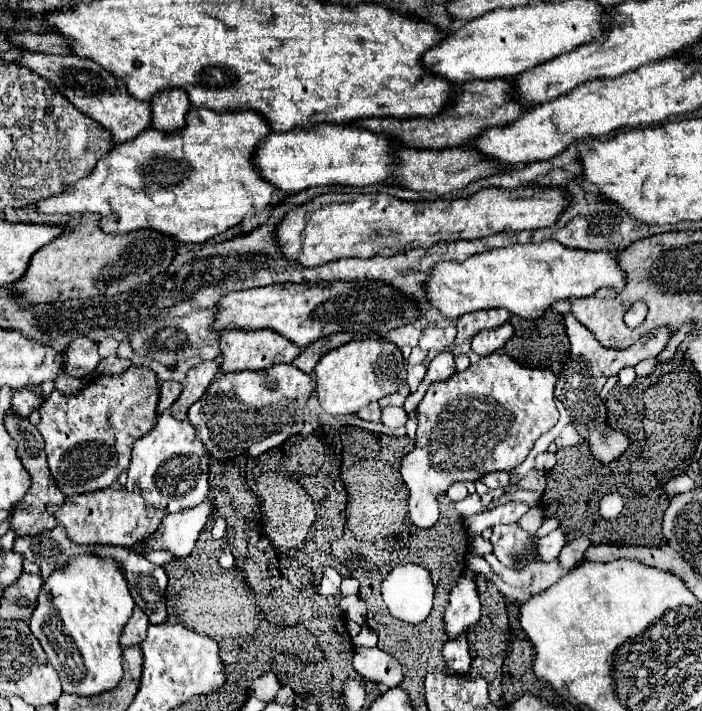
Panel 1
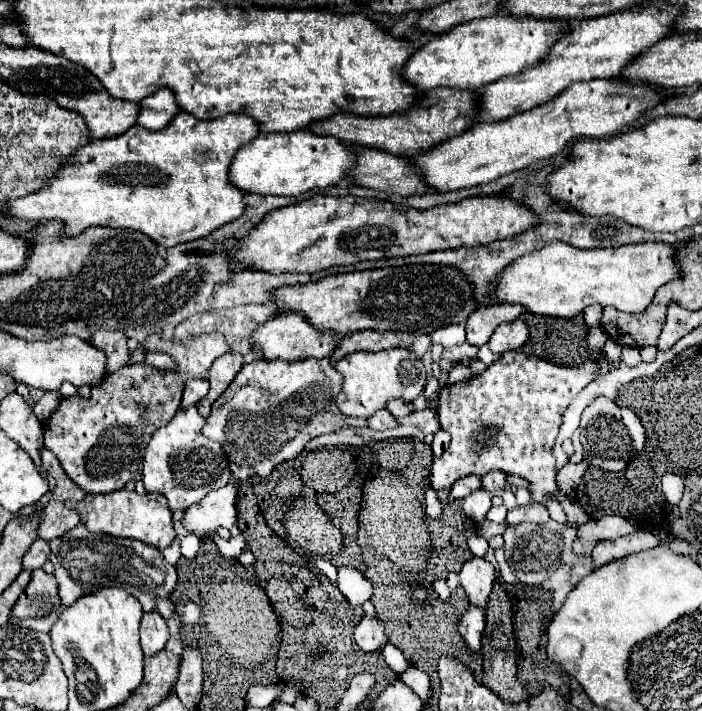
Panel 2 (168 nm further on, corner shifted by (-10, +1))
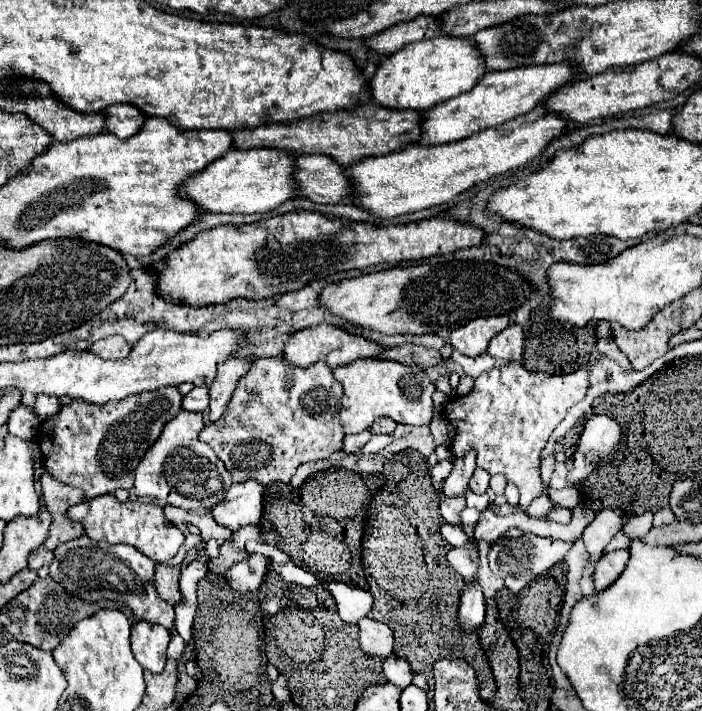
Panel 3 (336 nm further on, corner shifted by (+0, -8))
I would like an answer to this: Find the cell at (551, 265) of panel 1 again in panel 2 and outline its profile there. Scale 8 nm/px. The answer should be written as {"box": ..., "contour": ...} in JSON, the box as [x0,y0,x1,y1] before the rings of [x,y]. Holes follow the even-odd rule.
{"box":[488,241,680,317],"contour":[[[552,241],[546,247],[514,259],[488,293],[492,305],[520,303],[530,313],[548,317],[576,317],[588,305],[610,305],[618,311],[644,311],[656,289],[672,281],[680,269],[674,263],[676,247],[664,243],[622,245],[618,249],[576,249],[564,241]]]}

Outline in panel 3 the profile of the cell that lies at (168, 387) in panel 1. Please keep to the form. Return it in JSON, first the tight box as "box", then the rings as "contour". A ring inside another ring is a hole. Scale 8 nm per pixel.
{"box":[182,388,210,412],"contour":[[[194,388],[188,396],[184,396],[182,400],[182,408],[190,410],[190,412],[204,412],[208,408],[210,396],[208,396],[208,388]]]}

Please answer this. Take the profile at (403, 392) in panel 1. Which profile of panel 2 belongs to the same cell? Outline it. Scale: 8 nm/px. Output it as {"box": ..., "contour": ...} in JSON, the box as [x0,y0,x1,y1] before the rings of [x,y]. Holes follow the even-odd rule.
{"box":[386,399,414,419],"contour":[[[392,399],[392,401],[388,401],[388,403],[386,403],[386,409],[388,409],[392,415],[396,415],[396,419],[406,417],[406,415],[410,415],[410,413],[414,411],[412,403],[402,401],[402,399]]]}

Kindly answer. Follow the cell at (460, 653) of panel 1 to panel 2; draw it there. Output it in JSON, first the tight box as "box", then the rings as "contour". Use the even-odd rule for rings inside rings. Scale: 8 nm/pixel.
{"box":[460,607,484,651],"contour":[[[468,607],[468,611],[460,619],[460,635],[464,637],[464,643],[470,647],[470,651],[480,651],[480,639],[484,629],[484,609],[480,607]]]}

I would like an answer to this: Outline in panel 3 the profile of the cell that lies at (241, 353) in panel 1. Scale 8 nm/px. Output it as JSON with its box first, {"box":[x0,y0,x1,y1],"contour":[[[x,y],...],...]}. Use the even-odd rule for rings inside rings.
{"box":[284,322,386,368],"contour":[[[322,322],[320,326],[312,326],[312,328],[304,328],[304,330],[298,330],[286,344],[286,354],[284,354],[284,360],[296,364],[296,366],[310,366],[314,362],[320,362],[324,360],[330,368],[336,368],[336,366],[344,366],[348,362],[354,362],[358,358],[376,358],[380,352],[384,352],[386,348],[364,338],[364,336],[356,336],[356,334],[350,334],[346,332],[344,328],[338,328],[338,326],[332,326],[328,322]]]}

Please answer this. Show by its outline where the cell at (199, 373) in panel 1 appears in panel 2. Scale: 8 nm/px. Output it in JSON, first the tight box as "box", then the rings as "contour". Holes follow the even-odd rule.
{"box":[196,353,242,417],"contour":[[[224,353],[222,357],[218,357],[208,373],[208,381],[210,381],[210,391],[204,399],[200,399],[200,403],[196,403],[196,409],[200,411],[202,417],[208,417],[212,403],[226,391],[226,387],[230,385],[230,381],[236,377],[236,373],[242,367],[242,355],[236,353]]]}

